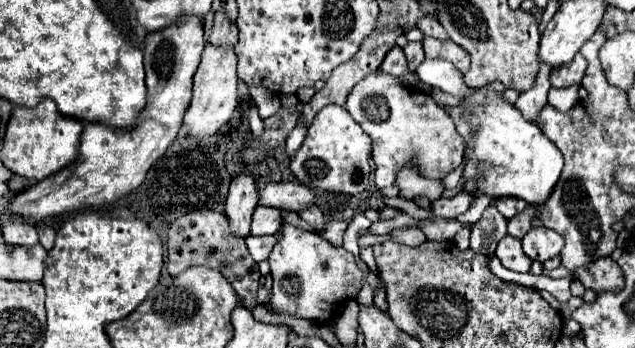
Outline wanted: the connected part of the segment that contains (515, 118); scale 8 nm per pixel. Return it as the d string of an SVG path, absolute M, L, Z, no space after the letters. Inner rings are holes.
M490 90L486 94L488 102L478 104L478 106L448 106L448 114L456 122L458 132L462 134L466 144L474 144L474 150L470 152L470 160L464 166L464 176L472 178L478 176L478 190L486 194L496 194L496 196L514 196L522 198L528 204L542 204L546 198L550 198L562 168L564 168L564 158L562 152L554 148L554 144L542 134L542 130L524 120L520 110L516 106L504 102L498 92ZM472 114L472 122L470 122ZM478 124L476 136L470 136L470 128Z

